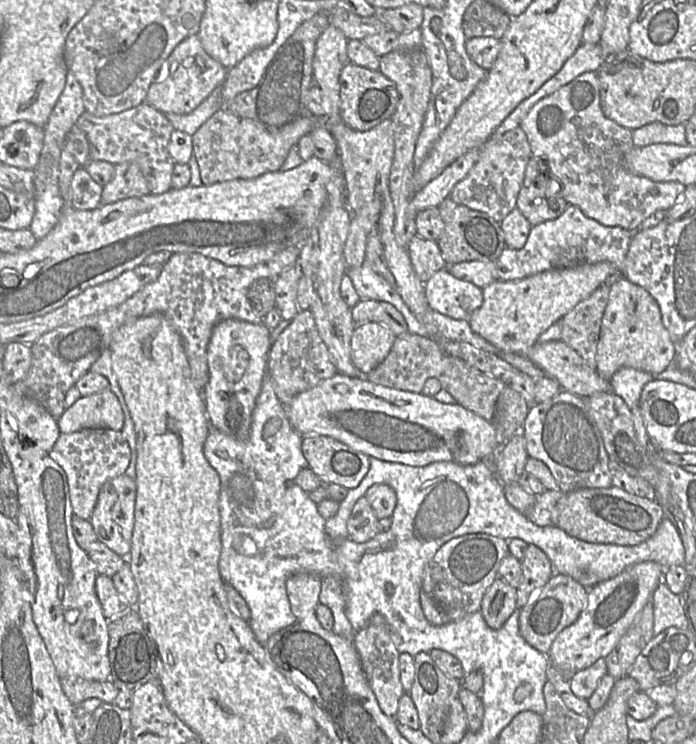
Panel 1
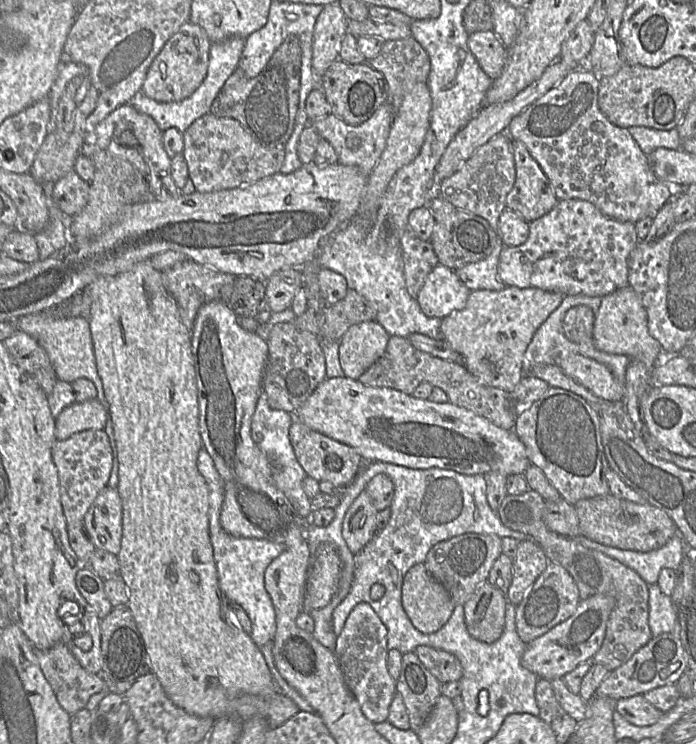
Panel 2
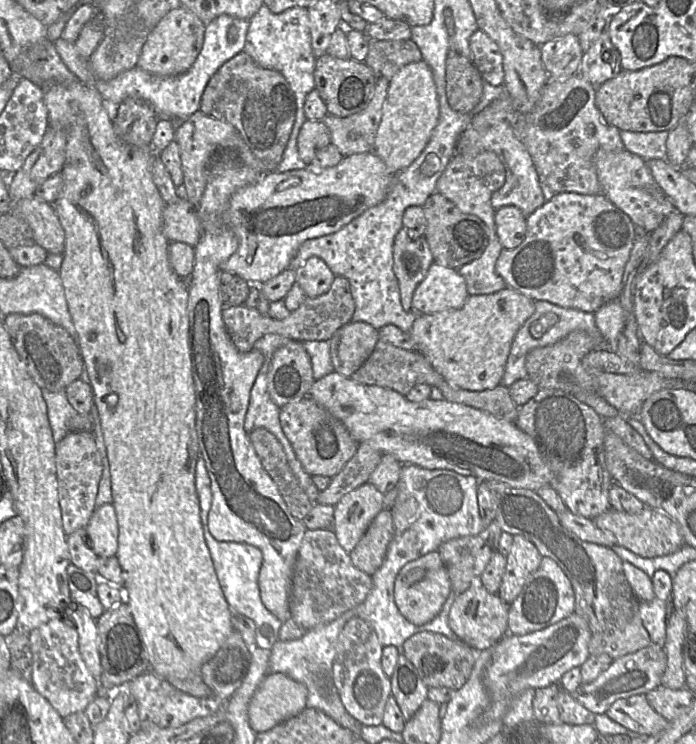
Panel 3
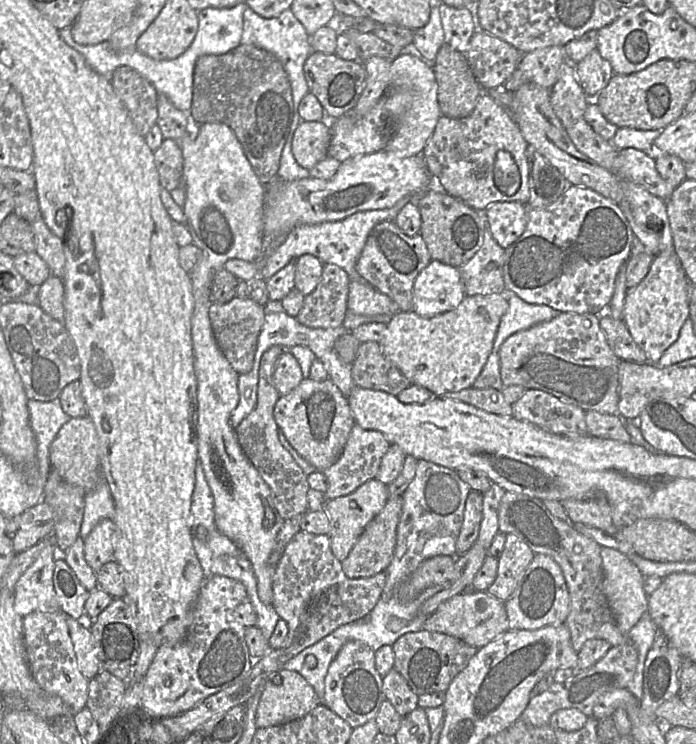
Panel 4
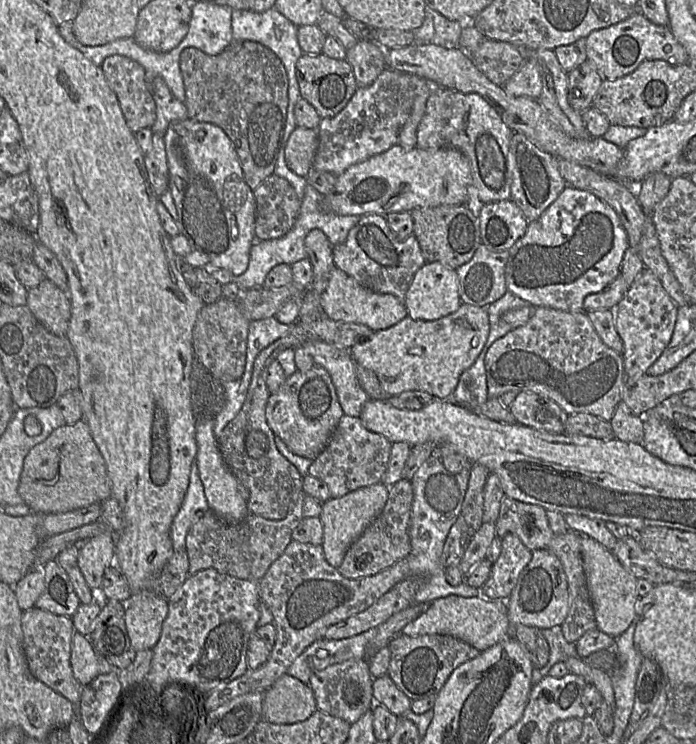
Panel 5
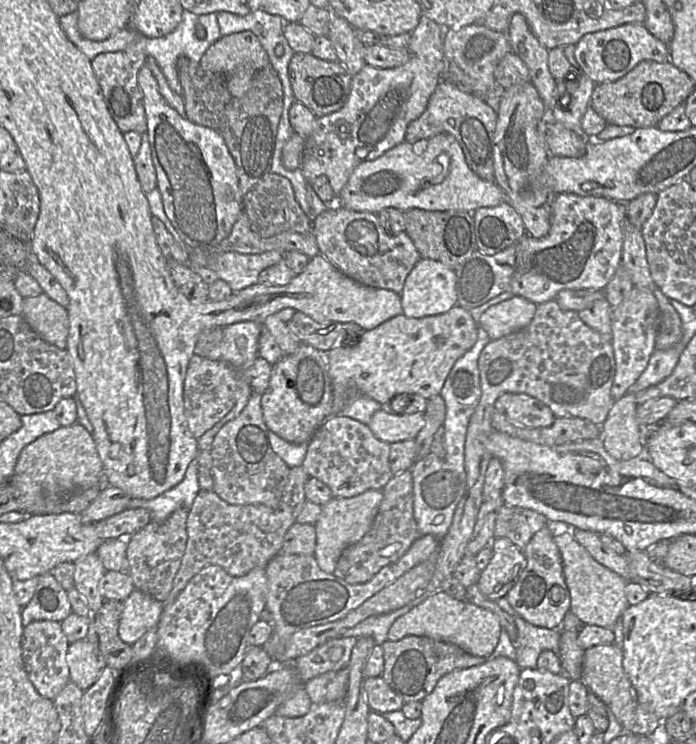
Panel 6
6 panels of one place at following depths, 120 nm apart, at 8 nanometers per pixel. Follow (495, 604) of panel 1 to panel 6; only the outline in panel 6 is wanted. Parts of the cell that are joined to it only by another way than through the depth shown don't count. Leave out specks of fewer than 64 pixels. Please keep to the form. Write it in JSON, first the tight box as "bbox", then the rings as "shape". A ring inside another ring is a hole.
{"bbox":[387,590,501,659],"shape":[[[439,590],[397,618],[388,631],[387,639],[398,641],[406,636],[424,636],[452,643],[473,656],[487,659],[492,656],[498,644],[501,630],[498,618],[490,610],[478,607],[467,600],[456,600]]]}

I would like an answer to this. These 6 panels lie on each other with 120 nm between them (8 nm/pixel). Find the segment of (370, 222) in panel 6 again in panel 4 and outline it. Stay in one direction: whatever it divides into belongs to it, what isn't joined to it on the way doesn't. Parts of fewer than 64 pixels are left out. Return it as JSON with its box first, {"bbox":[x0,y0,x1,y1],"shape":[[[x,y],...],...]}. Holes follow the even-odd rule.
{"bbox":[356,221,432,312],"shape":[[[383,221],[369,233],[356,263],[357,275],[381,293],[393,299],[402,312],[412,310],[412,289],[419,273],[432,260],[423,238],[408,236],[394,221]]]}

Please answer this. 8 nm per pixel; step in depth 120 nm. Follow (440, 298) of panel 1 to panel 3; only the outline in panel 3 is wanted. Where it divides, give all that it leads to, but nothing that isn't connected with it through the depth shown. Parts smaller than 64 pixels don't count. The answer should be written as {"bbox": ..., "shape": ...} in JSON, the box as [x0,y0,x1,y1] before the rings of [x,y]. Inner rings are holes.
{"bbox":[412,263,468,314],"shape":[[[433,263],[415,289],[412,308],[419,314],[459,309],[468,296],[465,279],[456,269]]]}

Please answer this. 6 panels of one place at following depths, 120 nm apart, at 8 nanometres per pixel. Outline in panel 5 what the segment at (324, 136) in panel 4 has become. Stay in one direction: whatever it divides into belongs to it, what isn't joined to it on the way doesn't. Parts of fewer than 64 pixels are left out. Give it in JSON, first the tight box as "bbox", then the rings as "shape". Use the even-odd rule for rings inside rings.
{"bbox":[285,127,319,177],"shape":[[[297,127],[285,147],[285,161],[295,174],[308,177],[313,170],[313,161],[319,145],[318,130]]]}

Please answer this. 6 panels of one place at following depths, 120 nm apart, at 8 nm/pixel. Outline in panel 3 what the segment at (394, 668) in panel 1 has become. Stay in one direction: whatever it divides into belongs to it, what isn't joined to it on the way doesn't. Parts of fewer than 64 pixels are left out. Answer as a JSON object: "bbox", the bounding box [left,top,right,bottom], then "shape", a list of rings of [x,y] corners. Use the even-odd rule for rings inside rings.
{"bbox":[331,618,391,726],"shape":[[[360,618],[350,619],[337,638],[331,682],[347,713],[362,726],[382,723],[384,707],[391,695],[390,678],[381,666],[382,649],[374,629]]]}

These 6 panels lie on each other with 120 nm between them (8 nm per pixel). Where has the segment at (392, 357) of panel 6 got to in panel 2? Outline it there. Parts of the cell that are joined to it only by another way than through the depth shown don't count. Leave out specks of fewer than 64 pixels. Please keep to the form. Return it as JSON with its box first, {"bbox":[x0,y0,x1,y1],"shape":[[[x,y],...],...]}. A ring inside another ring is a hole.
{"bbox":[441,288,563,393],"shape":[[[538,288],[471,291],[462,310],[442,318],[441,338],[462,356],[466,369],[479,381],[512,393],[524,376],[524,354],[533,335],[563,299],[560,293]]]}

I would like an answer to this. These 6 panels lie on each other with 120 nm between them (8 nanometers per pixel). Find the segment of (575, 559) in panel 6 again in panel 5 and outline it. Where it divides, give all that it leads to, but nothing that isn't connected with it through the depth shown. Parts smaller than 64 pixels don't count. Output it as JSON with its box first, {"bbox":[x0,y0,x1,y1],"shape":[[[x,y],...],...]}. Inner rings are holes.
{"bbox":[581,536,639,639],"shape":[[[588,536],[581,537],[581,554],[597,628],[616,639],[635,618],[635,605],[639,599],[636,590],[637,578],[621,565],[610,550]]]}

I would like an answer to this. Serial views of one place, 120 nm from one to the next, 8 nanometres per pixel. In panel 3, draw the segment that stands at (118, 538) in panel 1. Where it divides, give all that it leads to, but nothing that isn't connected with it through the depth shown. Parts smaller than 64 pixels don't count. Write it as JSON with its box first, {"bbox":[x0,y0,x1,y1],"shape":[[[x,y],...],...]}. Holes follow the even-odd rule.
{"bbox":[85,504,119,558],"shape":[[[113,504],[96,508],[85,528],[89,546],[99,558],[116,555],[119,529]]]}

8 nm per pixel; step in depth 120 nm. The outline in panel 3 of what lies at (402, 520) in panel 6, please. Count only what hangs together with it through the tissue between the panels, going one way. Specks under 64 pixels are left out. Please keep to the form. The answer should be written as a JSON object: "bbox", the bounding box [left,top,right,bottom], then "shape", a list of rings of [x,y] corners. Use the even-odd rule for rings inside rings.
{"bbox":[349,510,393,576],"shape":[[[391,510],[380,511],[349,553],[352,564],[360,571],[372,576],[382,565],[393,534]]]}

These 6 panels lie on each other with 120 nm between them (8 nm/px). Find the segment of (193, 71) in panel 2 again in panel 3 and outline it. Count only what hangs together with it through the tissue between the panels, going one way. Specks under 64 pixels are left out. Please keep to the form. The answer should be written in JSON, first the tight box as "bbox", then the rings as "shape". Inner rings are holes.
{"bbox":[137,6,205,77],"shape":[[[183,6],[171,10],[146,36],[137,67],[163,77],[178,76],[187,72],[201,51],[205,26],[193,12]]]}

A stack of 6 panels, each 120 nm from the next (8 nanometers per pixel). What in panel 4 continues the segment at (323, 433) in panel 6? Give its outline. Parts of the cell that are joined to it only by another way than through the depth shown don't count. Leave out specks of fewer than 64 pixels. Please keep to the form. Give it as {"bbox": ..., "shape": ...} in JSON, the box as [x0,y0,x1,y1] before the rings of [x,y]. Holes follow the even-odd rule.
{"bbox":[323,424,390,501],"shape":[[[355,424],[350,432],[340,458],[323,471],[328,480],[328,488],[324,493],[326,501],[346,496],[378,474],[381,460],[390,447],[385,436],[375,430],[365,430]]]}

